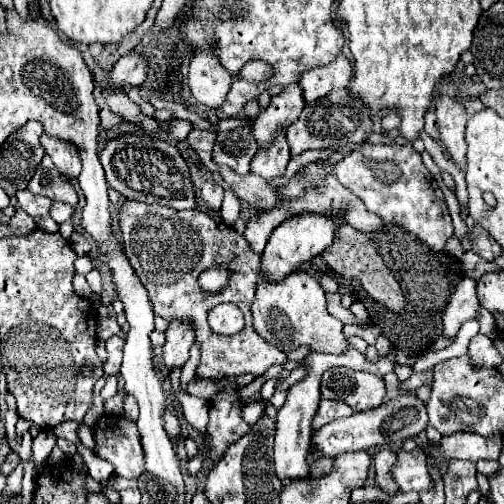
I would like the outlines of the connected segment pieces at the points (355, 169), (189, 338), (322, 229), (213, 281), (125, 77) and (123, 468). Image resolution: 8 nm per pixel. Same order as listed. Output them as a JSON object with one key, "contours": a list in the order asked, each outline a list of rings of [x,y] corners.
{"contours":[[[[362,144],[332,166],[332,176],[350,192],[360,196],[370,212],[382,216],[386,224],[396,224],[412,232],[432,250],[444,250],[444,244],[454,234],[452,218],[438,182],[422,164],[420,154],[410,146],[398,144]]],[[[170,322],[166,330],[166,344],[162,348],[162,360],[168,370],[182,368],[190,358],[190,346],[194,344],[194,330],[184,322]]],[[[298,214],[282,222],[268,238],[268,244],[260,256],[260,276],[262,280],[284,280],[290,272],[298,270],[302,264],[312,260],[334,240],[334,230],[338,222],[320,214]]],[[[214,266],[208,268],[200,274],[198,282],[202,286],[202,290],[208,294],[216,294],[222,290],[228,283],[230,271],[226,266]]],[[[132,50],[126,56],[122,56],[110,70],[110,88],[140,86],[146,80],[146,72],[148,72],[146,60]]],[[[106,414],[94,424],[96,456],[114,466],[114,476],[138,478],[146,466],[142,456],[142,442],[134,420],[118,414]]]]}

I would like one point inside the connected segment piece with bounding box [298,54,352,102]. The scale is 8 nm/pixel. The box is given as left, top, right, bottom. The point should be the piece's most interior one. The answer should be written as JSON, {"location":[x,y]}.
{"location":[318,82]}

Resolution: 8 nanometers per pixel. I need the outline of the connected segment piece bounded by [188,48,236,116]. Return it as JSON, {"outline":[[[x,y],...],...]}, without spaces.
{"outline":[[[214,48],[198,50],[190,62],[188,86],[192,90],[192,96],[198,102],[206,104],[212,116],[220,110],[234,80],[236,78],[230,76],[230,72],[226,72],[222,62],[218,60]]]}

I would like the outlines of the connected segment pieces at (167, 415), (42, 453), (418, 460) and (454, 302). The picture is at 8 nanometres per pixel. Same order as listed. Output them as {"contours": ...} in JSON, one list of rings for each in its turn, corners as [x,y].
{"contours":[[[[166,410],[162,416],[164,416],[164,428],[166,428],[166,434],[170,436],[170,442],[178,442],[178,438],[180,438],[180,420],[176,418],[176,414],[172,410]]],[[[42,430],[42,432],[32,440],[32,456],[30,456],[30,462],[36,466],[40,464],[42,460],[48,460],[54,444],[56,444],[56,436],[54,436],[50,430]]],[[[400,450],[398,452],[398,464],[394,466],[394,480],[400,486],[402,492],[408,490],[428,490],[434,486],[434,482],[430,480],[430,472],[428,472],[428,462],[426,456],[422,454],[422,450]]],[[[462,278],[456,292],[450,298],[450,304],[444,310],[444,336],[454,338],[460,324],[476,318],[480,310],[478,296],[476,296],[476,280],[474,278]]]]}

